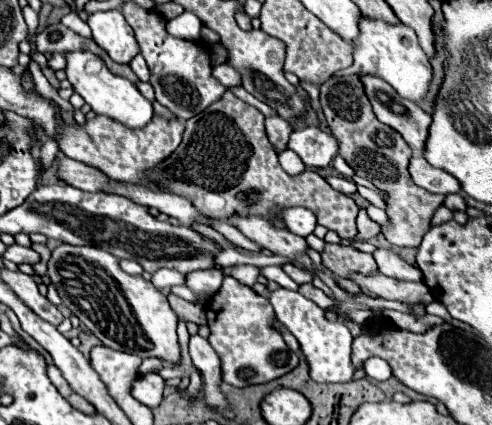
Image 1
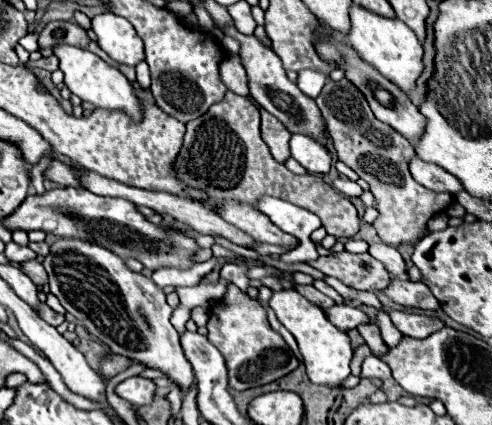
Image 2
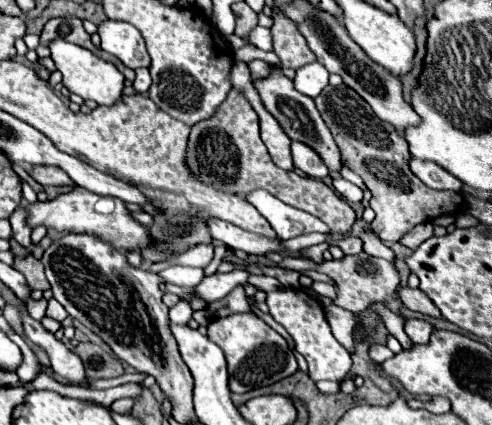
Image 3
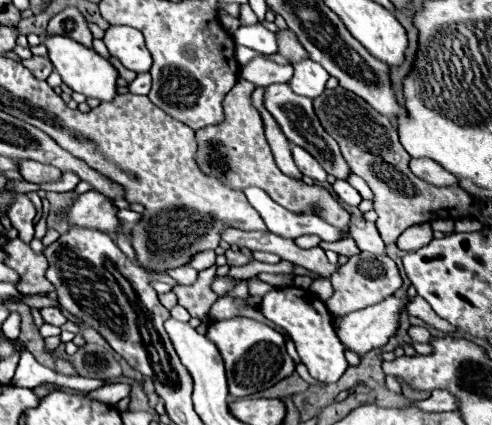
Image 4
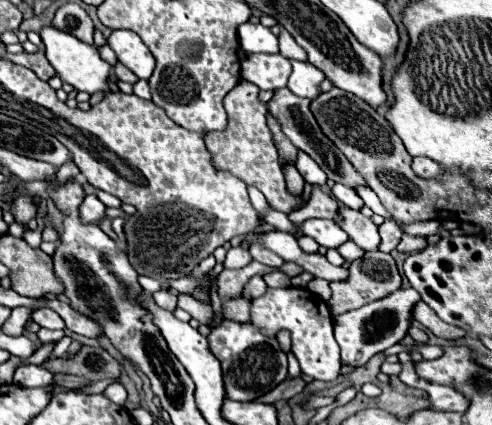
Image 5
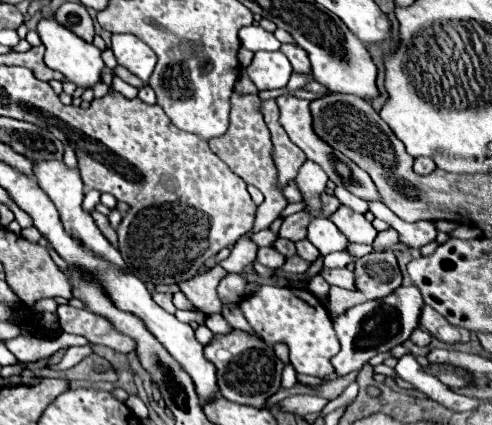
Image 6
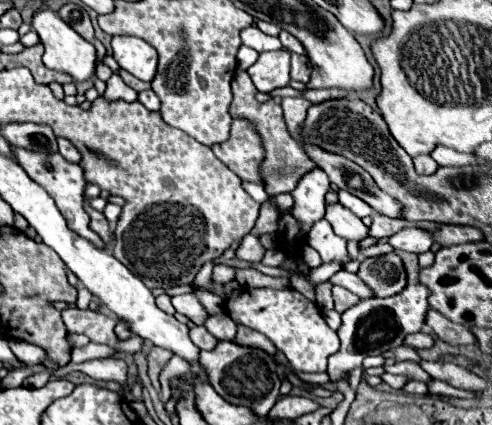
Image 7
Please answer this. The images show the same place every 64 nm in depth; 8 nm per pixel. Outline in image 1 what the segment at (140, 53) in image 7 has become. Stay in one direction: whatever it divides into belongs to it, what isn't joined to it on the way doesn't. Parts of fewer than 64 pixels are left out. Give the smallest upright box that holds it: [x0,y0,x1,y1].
[88,10,140,64]

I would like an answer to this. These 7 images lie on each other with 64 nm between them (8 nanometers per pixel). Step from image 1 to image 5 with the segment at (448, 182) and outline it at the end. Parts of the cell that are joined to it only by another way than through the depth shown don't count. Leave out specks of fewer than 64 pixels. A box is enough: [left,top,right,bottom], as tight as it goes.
[412,158,442,178]

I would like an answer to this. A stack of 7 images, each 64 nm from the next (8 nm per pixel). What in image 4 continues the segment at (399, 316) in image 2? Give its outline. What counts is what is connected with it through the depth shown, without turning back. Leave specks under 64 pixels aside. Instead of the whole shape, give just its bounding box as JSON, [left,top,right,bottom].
[408,326,430,344]

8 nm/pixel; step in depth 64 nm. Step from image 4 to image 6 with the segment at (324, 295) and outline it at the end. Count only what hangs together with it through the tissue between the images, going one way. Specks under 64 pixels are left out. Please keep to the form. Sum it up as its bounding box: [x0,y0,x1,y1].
[308,276,330,298]

